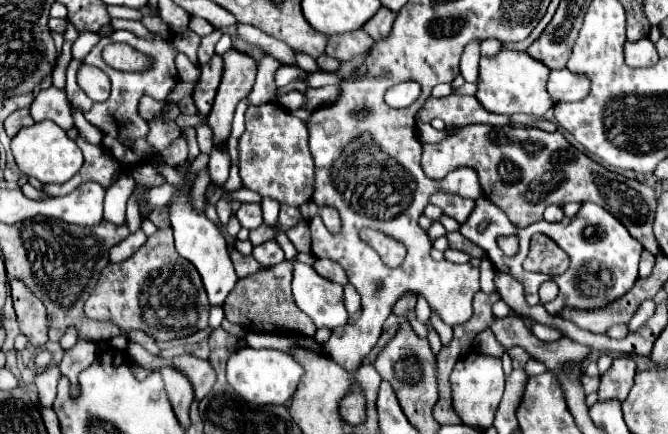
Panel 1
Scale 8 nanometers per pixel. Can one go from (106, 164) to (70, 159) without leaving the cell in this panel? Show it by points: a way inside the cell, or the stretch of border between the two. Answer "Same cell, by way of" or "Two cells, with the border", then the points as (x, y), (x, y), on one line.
Two cells, with the border (44, 185), (66, 183), (66, 181), (69, 181), (81, 169), (81, 166), (83, 165), (83, 153), (81, 152), (80, 147), (78, 147), (76, 140)

